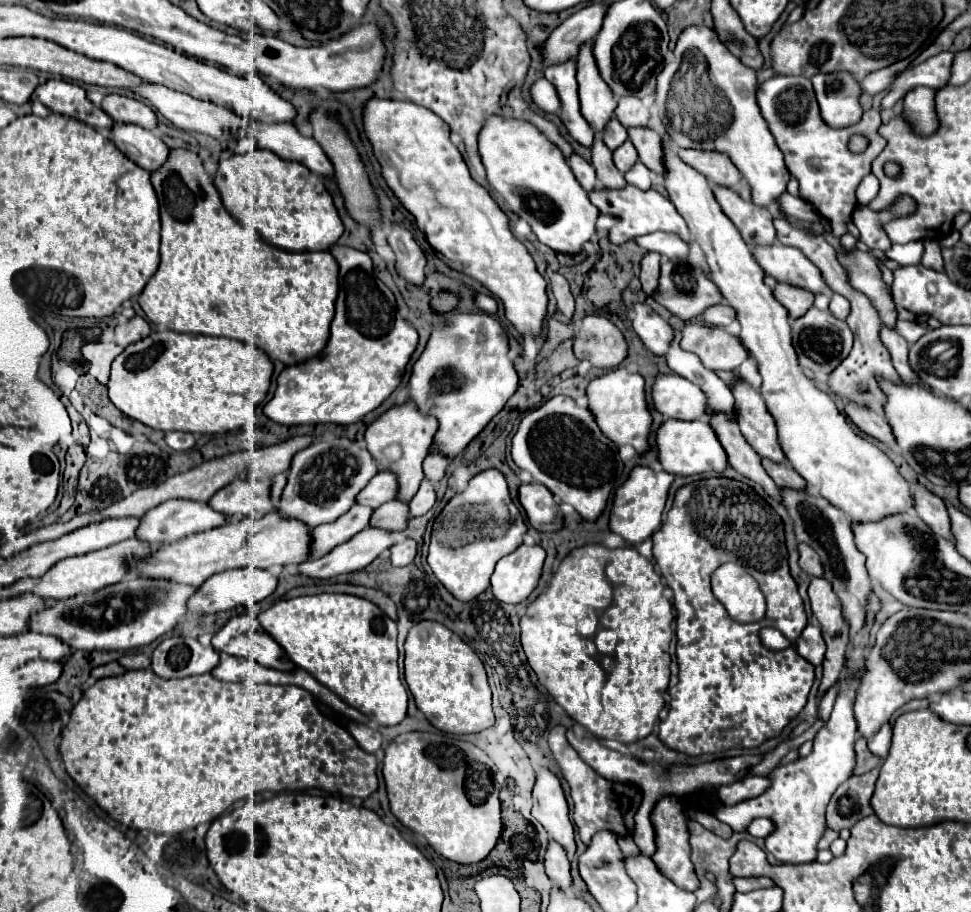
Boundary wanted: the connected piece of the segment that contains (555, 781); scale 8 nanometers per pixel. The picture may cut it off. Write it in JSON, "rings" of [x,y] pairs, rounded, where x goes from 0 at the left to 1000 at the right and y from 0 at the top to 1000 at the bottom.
{"rings":[[[565,842],[553,844],[553,857],[549,864],[549,897],[555,899],[565,917],[580,925],[586,939],[592,936],[590,904],[586,899],[586,884],[576,853]]]}

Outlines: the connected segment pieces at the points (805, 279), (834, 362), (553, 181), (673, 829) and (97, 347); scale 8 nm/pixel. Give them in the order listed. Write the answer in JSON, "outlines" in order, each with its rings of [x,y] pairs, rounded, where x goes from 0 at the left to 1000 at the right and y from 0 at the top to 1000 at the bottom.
{"outlines":[[[[802,265],[778,270],[775,281],[790,300],[800,305],[800,309],[825,311],[825,316],[833,316],[839,322],[852,316],[843,294],[819,270],[806,270]]],[[[833,338],[825,349],[817,351],[817,382],[823,390],[823,399],[837,410],[839,417],[850,417],[876,386],[878,364],[868,351],[862,351],[854,340]]],[[[504,125],[493,143],[493,169],[504,202],[535,239],[545,243],[557,268],[574,276],[594,279],[609,263],[617,230],[592,197],[578,164],[555,140],[543,132]]],[[[683,875],[675,882],[673,886],[673,906],[677,912],[677,934],[673,936],[673,945],[677,947],[677,952],[689,963],[693,965],[693,969],[697,969],[703,976],[718,976],[720,974],[720,965],[716,961],[716,952],[712,945],[712,928],[710,928],[710,910],[708,910],[708,893],[701,890],[703,884],[699,882],[697,875]]],[[[90,375],[85,377],[83,388],[92,395],[92,399],[100,404],[100,417],[104,421],[110,421],[114,397],[118,395],[120,388],[125,388],[125,384],[127,382],[120,379],[118,375]]]]}

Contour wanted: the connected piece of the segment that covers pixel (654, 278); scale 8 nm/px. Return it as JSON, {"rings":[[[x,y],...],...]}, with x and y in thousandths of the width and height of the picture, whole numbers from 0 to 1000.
{"rings":[[[666,276],[664,283],[660,285],[660,298],[658,307],[662,311],[664,322],[673,325],[677,314],[679,314],[679,281],[675,276]]]}

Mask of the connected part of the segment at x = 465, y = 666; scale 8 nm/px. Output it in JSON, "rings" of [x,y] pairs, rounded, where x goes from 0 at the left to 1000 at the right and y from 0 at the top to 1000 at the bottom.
{"rings":[[[438,680],[427,684],[417,702],[417,748],[438,787],[462,805],[489,805],[510,792],[502,739],[491,717],[462,689]]]}

